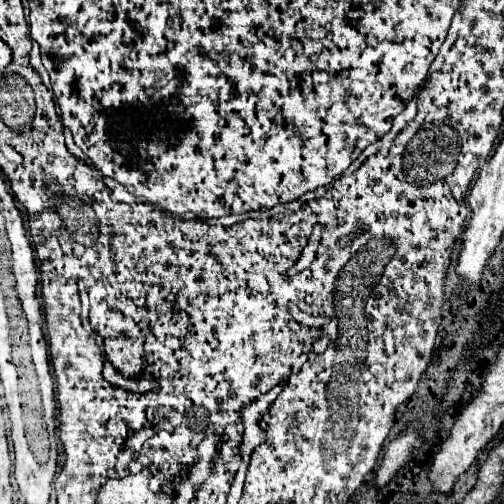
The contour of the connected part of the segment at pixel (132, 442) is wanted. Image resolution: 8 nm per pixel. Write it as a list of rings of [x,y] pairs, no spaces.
[[[141,429],[140,431],[133,432],[125,441],[124,448],[139,451],[142,448],[143,442],[152,437],[159,430],[161,429]]]

